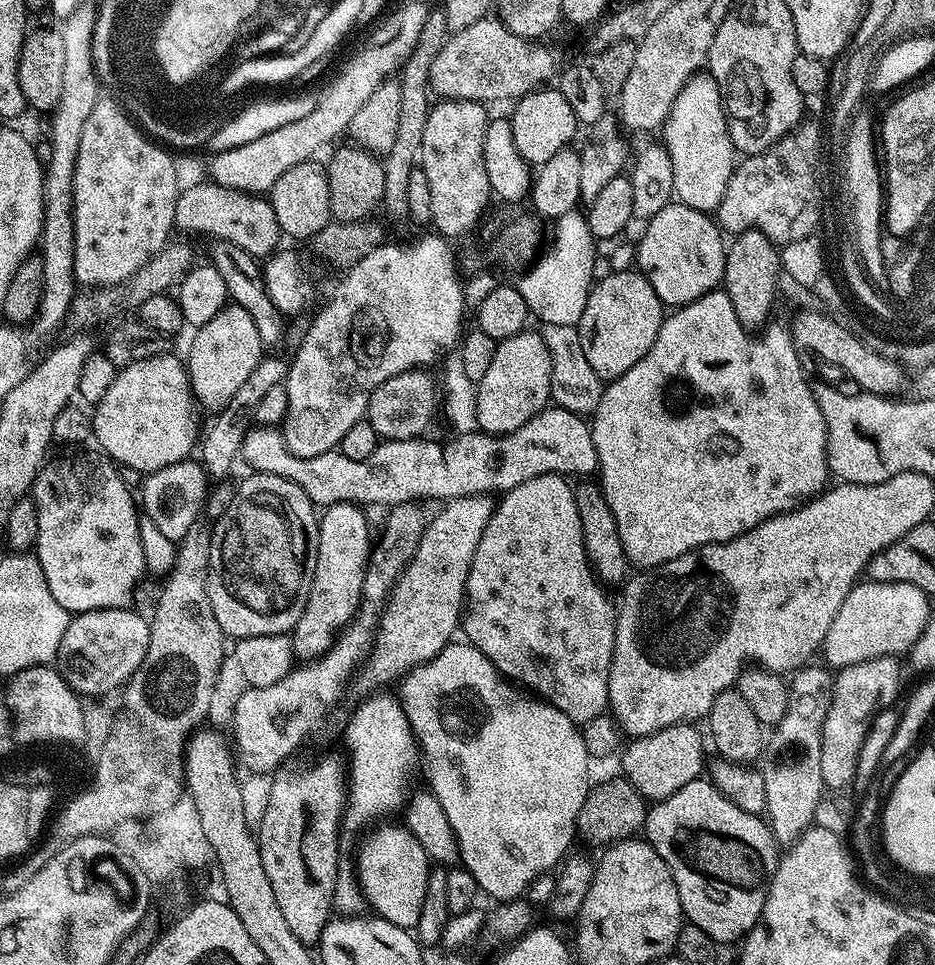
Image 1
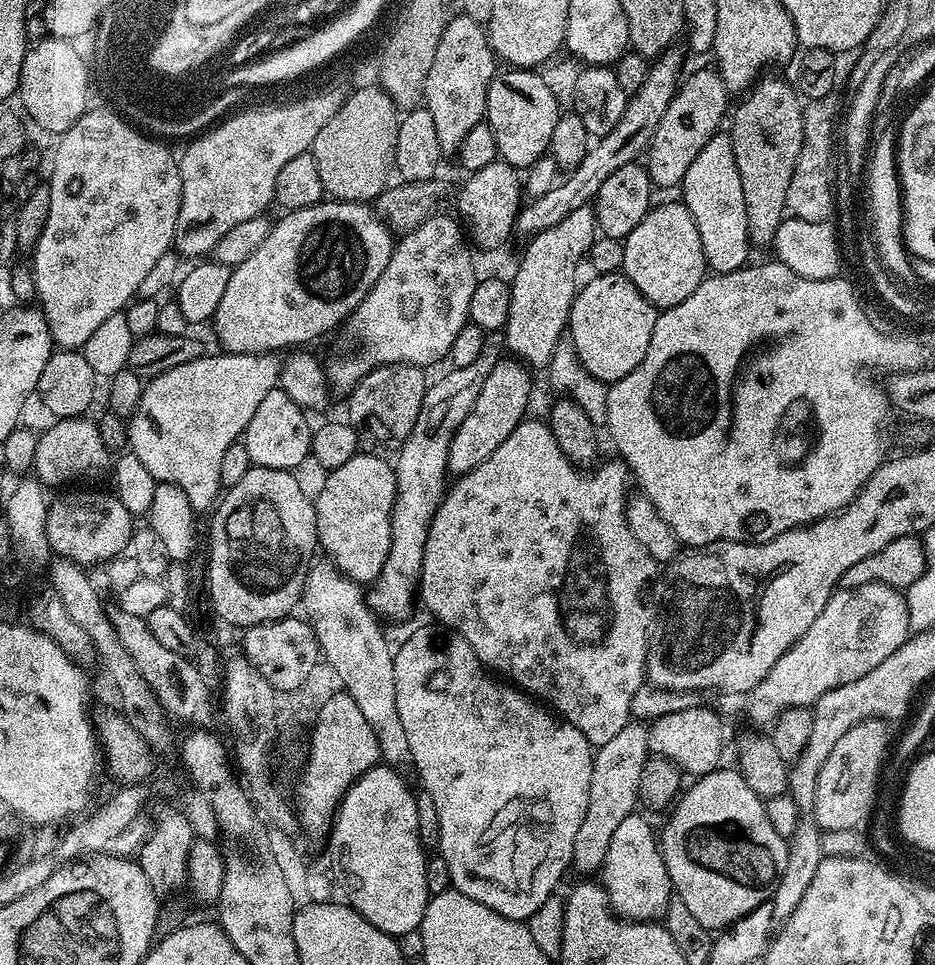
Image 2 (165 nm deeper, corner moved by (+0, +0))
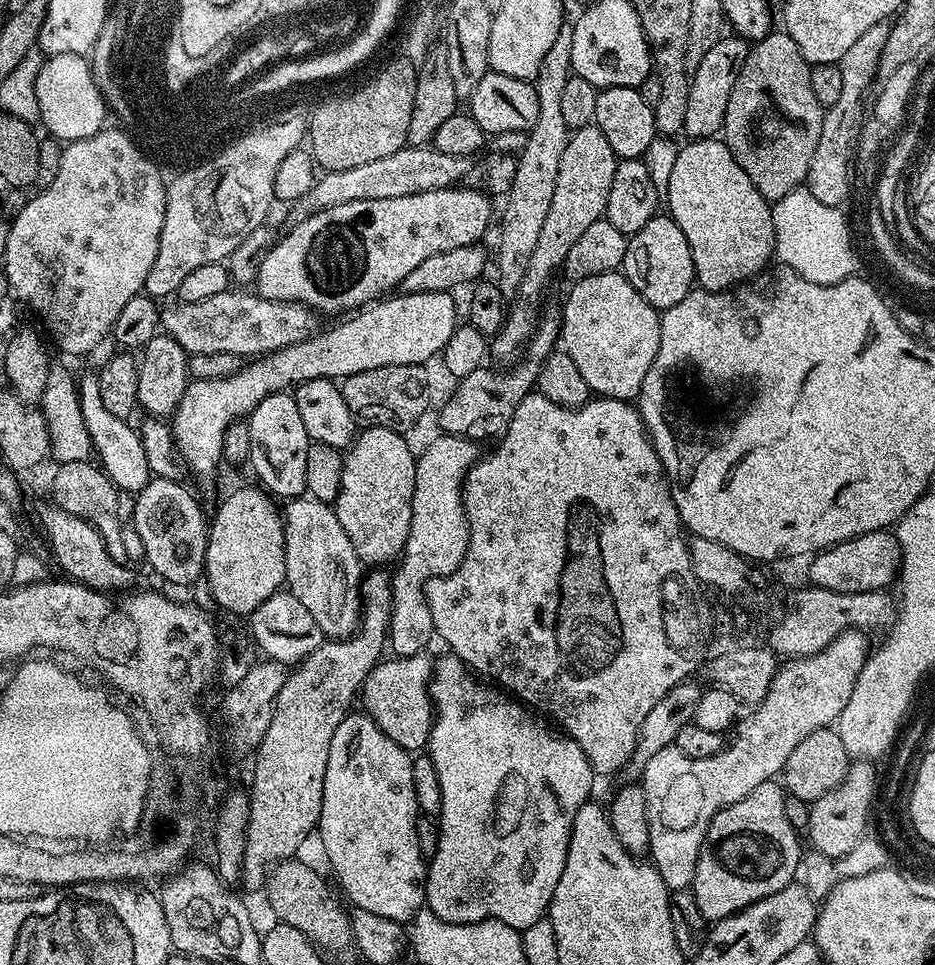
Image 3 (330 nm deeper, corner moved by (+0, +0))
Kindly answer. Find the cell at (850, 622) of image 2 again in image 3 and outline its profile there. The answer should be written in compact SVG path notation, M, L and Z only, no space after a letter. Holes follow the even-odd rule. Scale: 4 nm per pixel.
M849 630L838 634L838 638L834 638L834 642L830 642L830 646L826 646L818 654L785 659L777 667L770 688L766 690L760 703L749 711L752 713L748 717L745 715L735 725L731 733L732 741L729 744L727 741L720 751L715 752L710 758L690 758L682 754L682 750L669 746L658 750L658 754L654 754L654 758L646 762L642 773L642 787L650 830L647 855L651 863L656 865L662 882L669 890L682 892L691 889L696 859L704 844L706 830L714 814L718 814L718 810L746 798L746 794L758 790L762 782L776 780L784 771L786 758L790 758L794 746L798 746L798 742L802 742L806 734L814 734L814 730L835 725L846 702L850 702L850 694L854 694L854 682L858 682L862 666L868 661L868 640L869 637L865 633Z

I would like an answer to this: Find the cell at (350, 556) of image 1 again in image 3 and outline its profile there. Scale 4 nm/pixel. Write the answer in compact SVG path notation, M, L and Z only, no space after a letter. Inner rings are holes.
M368 426L344 452L342 486L334 507L346 538L365 566L391 565L403 553L410 534L416 456L400 436L395 428Z

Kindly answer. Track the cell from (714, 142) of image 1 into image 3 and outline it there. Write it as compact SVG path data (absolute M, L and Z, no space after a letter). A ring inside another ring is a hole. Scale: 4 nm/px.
M693 139L673 158L672 169L668 172L666 212L674 222L678 222L682 234L686 234L686 242L690 242L690 254L694 258L696 284L706 289L707 292L723 292L729 288L735 288L736 285L743 284L745 280L750 280L757 276L759 272L764 271L765 268L769 267L771 260L768 259L773 259L776 250L776 235L774 234L774 222L772 221L772 204L764 200L762 194L758 194L758 186L754 186L754 182L750 182L750 177L744 173L742 166L738 166L738 162L734 162L734 154L730 154L730 150L725 146L723 139Z

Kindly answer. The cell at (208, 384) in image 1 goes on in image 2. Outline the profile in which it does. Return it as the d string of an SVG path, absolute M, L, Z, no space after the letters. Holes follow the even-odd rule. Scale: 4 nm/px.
M325 198L319 204L311 204L305 208L293 208L283 213L284 217L273 223L270 234L266 234L266 242L262 242L262 246L258 246L258 250L254 250L250 258L247 258L240 265L232 268L230 274L230 283L226 286L226 295L222 297L222 303L218 305L218 310L214 317L214 325L216 324L216 336L220 339L220 344L225 353L245 352L253 356L259 352L267 352L269 354L279 353L279 348L288 348L284 350L292 350L297 346L308 346L311 340L316 340L319 336L324 336L327 332L332 332L336 327L343 325L348 317L352 315L352 311L362 302L362 298L366 298L366 294L370 294L370 290L381 277L382 272L386 269L386 264L390 262L392 249L394 247L394 233L383 220L380 219L380 213L376 211L371 203L359 204L358 202L346 202L345 200L333 200Z

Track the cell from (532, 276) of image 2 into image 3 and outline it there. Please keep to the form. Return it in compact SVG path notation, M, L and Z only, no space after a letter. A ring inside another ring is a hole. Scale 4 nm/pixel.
M543 319L537 325L535 334L526 345L526 356L528 360L519 361L512 370L508 372L496 372L485 366L474 370L466 378L457 381L452 394L443 404L439 414L438 422L440 430L445 435L466 437L469 440L485 442L493 438L499 439L509 426L509 420L513 417L518 403L522 398L528 396L536 381L536 373L539 365L543 363L552 351L555 351L559 339L559 325L555 319Z

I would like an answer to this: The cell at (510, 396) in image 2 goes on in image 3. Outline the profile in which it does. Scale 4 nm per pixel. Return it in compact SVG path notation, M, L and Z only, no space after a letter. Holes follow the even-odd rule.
M440 434L437 440L432 440L424 448L424 453L416 456L416 473L414 474L414 498L412 499L412 513L410 514L410 534L392 578L392 609L388 623L387 647L393 657L413 656L425 651L428 643L434 640L436 627L434 618L430 618L430 606L426 606L426 582L430 578L449 576L456 572L460 563L466 558L466 550L470 542L468 519L464 513L464 480L468 471L481 459L481 445L477 441L466 437Z

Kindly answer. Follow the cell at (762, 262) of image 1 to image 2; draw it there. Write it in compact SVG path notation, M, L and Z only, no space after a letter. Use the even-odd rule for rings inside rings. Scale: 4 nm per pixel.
M764 74L743 97L744 101L731 113L732 149L742 178L742 194L746 197L748 239L753 245L775 241L778 226L786 219L786 190L794 178L794 166L802 150L804 110L801 97L783 75Z

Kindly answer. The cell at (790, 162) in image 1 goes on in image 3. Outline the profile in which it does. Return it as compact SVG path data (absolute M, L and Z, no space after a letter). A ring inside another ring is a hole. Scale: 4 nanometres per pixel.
M888 20L878 22L865 30L859 38L842 54L840 69L842 70L842 95L838 102L830 106L824 113L822 122L822 138L818 138L818 147L814 150L814 158L810 161L810 170L806 187L818 202L826 202L826 206L840 208L848 200L854 183L854 153L857 151L857 140L860 138L861 123L866 116L864 95L869 95L873 87L882 50L886 50L886 38L890 38L891 23Z

